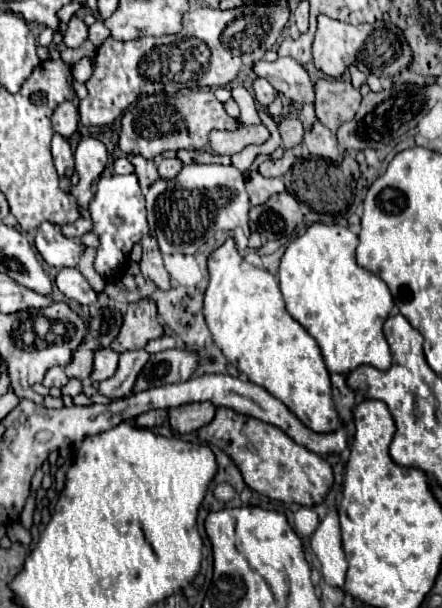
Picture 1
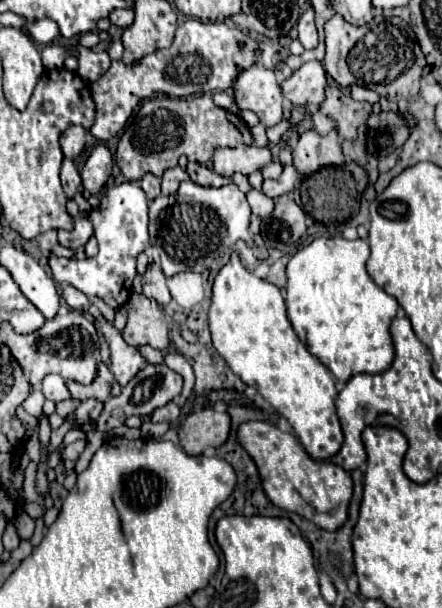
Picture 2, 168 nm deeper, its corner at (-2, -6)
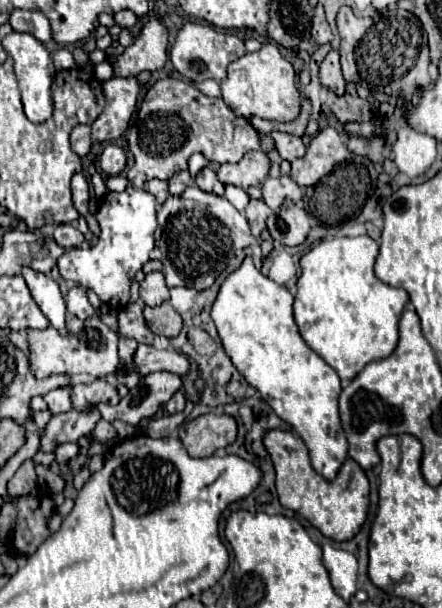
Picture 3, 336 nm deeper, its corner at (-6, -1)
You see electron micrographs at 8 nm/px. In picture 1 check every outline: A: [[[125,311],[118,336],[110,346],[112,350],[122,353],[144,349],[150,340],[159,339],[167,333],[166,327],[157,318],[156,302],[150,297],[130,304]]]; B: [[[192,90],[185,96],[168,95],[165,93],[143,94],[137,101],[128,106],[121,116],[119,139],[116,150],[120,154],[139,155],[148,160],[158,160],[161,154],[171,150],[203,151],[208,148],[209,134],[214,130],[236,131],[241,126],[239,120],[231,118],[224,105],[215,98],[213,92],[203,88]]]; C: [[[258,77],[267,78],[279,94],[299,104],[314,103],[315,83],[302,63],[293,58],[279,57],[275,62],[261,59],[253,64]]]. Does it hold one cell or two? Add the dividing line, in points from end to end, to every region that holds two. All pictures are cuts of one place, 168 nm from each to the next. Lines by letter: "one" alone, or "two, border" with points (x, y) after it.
A: one
B: one
C: one

